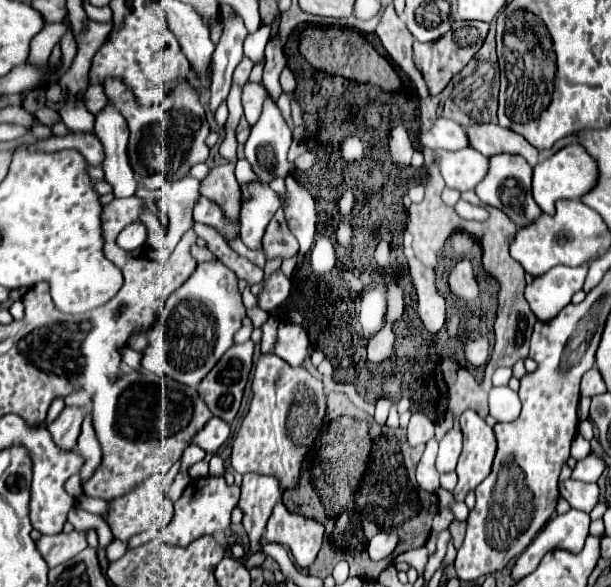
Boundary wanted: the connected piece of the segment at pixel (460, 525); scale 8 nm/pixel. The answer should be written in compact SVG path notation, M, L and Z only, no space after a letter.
M454 520L454 522L450 524L449 530L453 538L454 546L458 549L462 545L466 534L466 522Z

